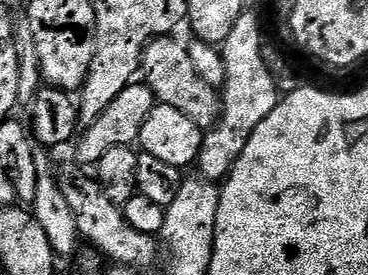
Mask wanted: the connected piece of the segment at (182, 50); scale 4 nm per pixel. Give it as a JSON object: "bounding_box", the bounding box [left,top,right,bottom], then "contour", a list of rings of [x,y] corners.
{"bounding_box":[142,37,221,128],"contour":[[[175,37],[152,39],[143,50],[142,82],[153,89],[159,103],[169,105],[173,109],[181,109],[185,117],[189,117],[198,127],[214,128],[221,118],[221,95],[216,88],[210,87],[193,69],[193,61],[189,57],[187,47],[179,44]]]}

